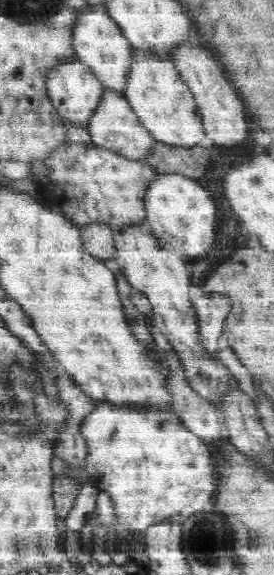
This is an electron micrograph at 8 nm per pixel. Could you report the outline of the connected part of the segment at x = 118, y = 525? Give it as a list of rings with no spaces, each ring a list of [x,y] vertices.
[[[97,403],[82,419],[80,433],[87,447],[84,465],[91,476],[90,482],[99,493],[106,492],[113,504],[111,529],[115,540],[114,552],[118,557],[134,556],[131,543],[135,533],[143,533],[159,522],[177,522],[183,525],[189,517],[207,509],[209,501],[213,501],[218,487],[217,461],[211,457],[211,451],[203,445],[201,439],[188,431],[179,419],[161,418],[159,412],[132,412],[113,404]]]

